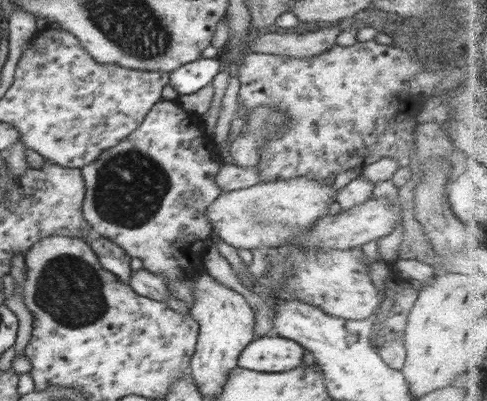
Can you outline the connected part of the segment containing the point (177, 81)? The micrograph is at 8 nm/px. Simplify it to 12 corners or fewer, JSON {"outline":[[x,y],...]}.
{"outline":[[201,58],[170,73],[179,95],[212,84],[221,74],[216,58]]}

